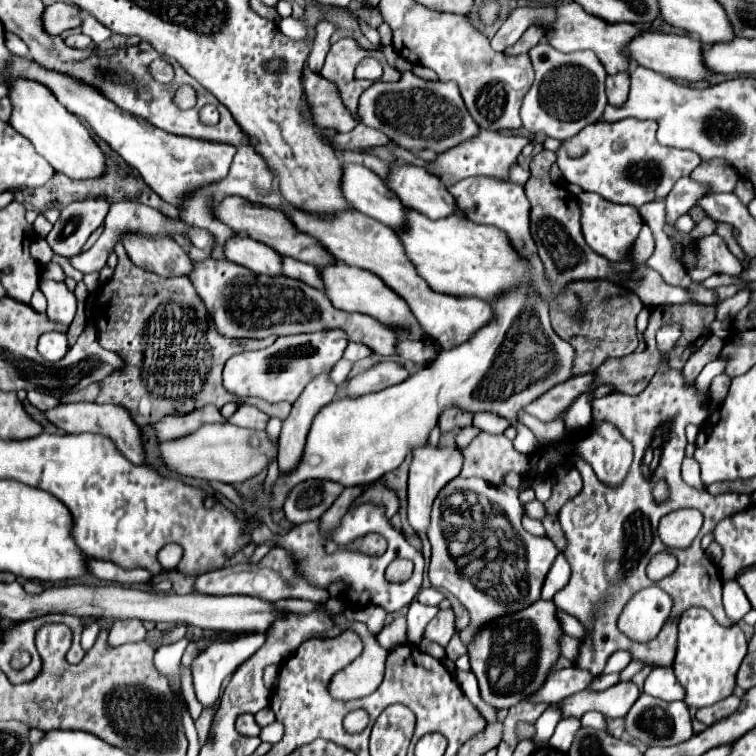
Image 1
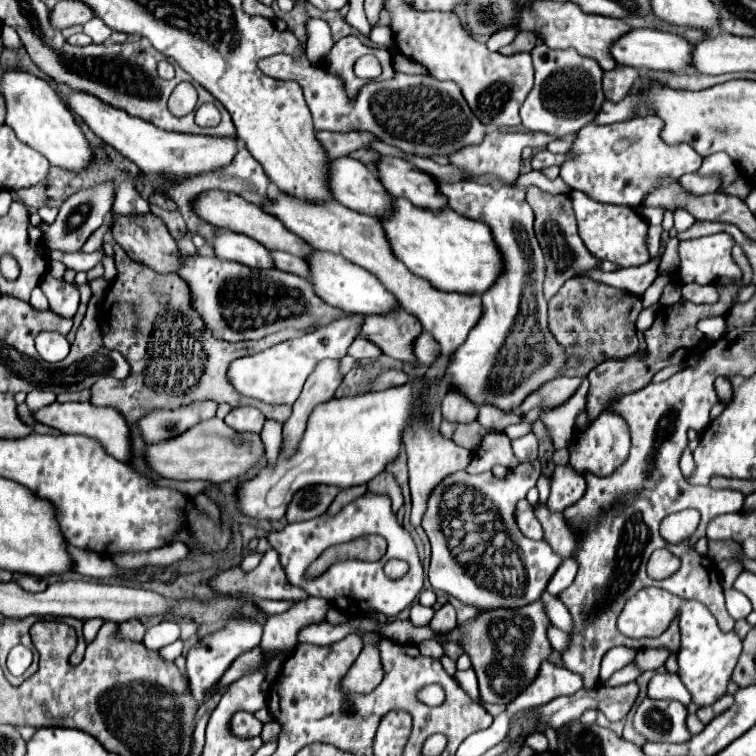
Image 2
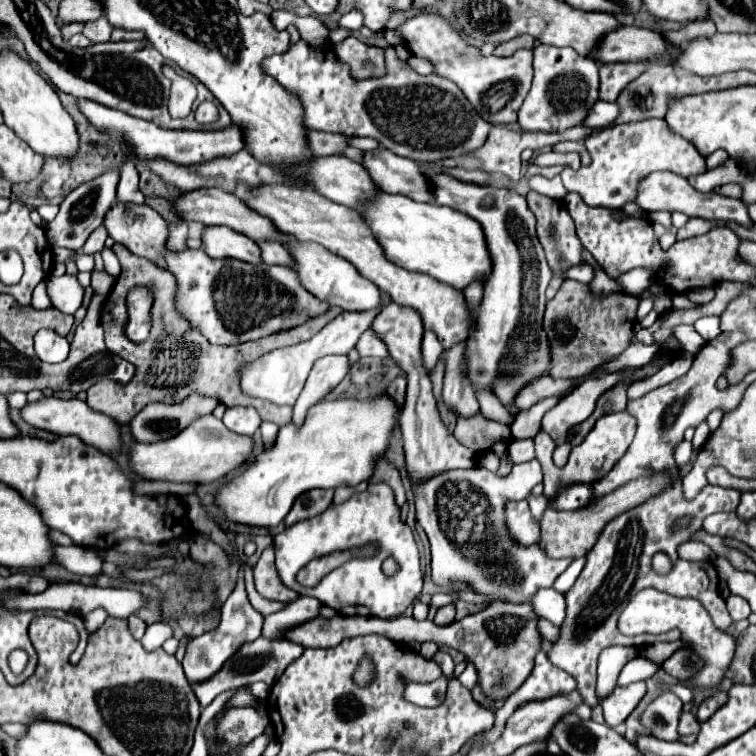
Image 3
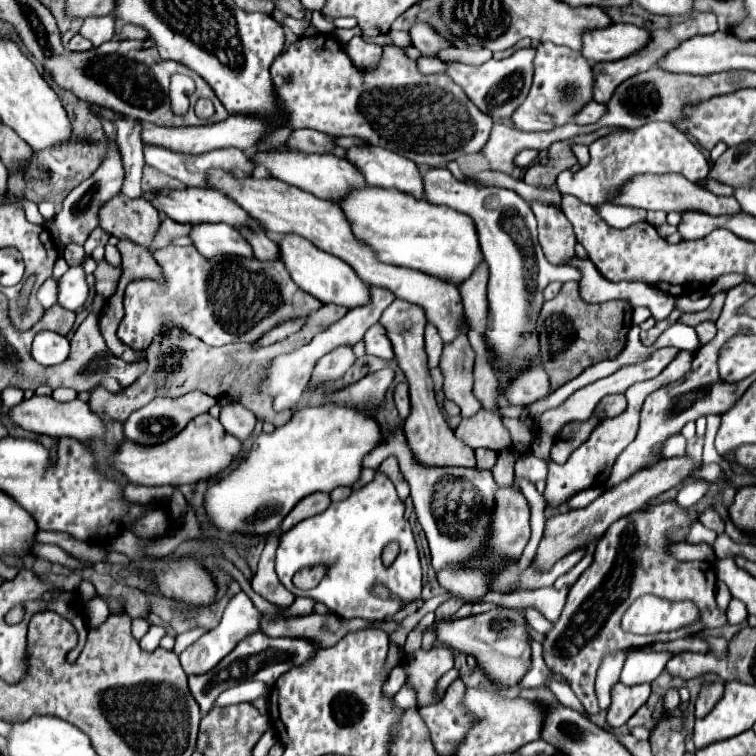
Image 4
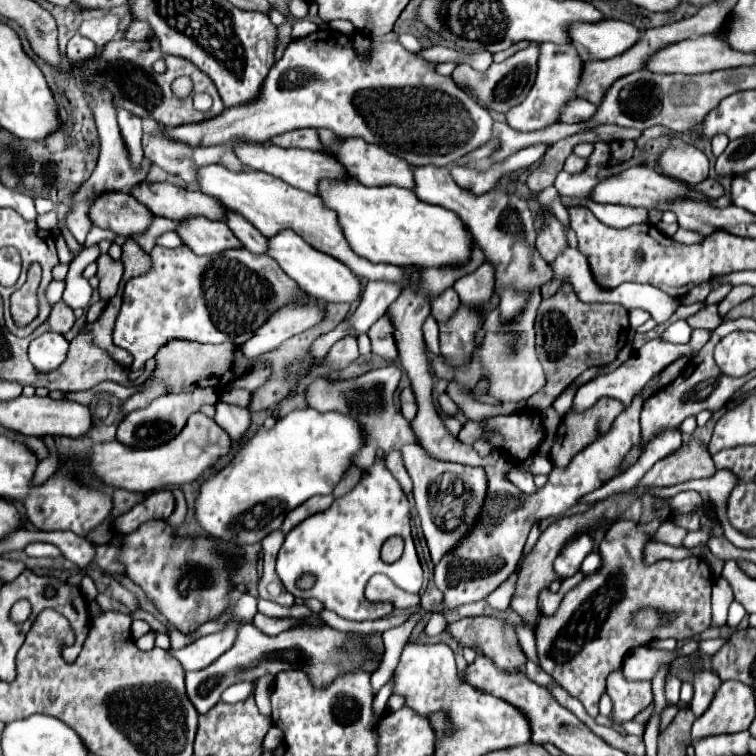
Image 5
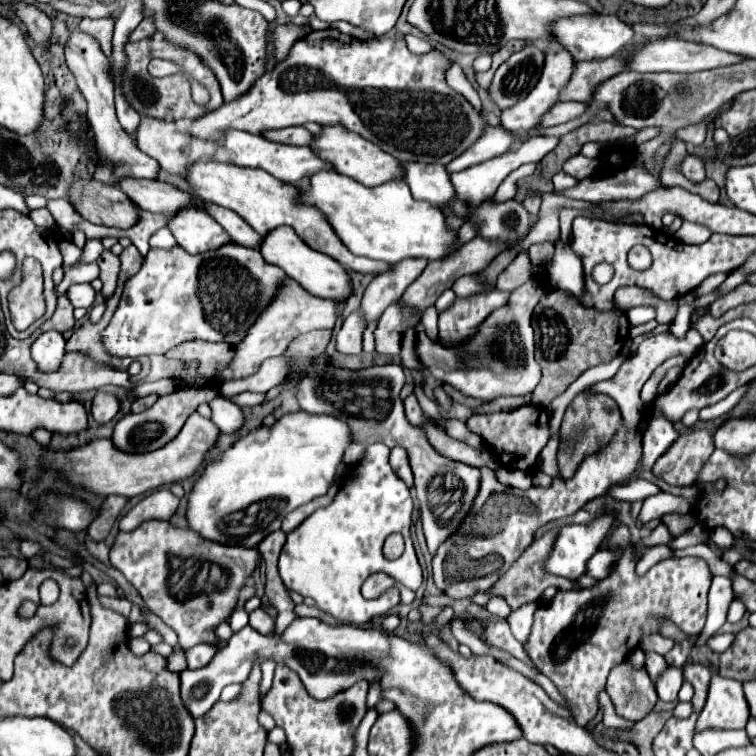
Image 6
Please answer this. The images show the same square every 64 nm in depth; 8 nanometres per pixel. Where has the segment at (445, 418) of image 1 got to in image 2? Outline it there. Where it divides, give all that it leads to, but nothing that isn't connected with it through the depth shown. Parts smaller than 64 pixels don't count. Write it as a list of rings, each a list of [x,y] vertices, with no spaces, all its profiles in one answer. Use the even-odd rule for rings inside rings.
[[[448,390],[444,400],[442,400],[442,416],[448,422],[456,422],[456,424],[468,424],[472,420],[476,420],[478,408],[476,404],[472,404],[464,394],[460,394],[458,390]]]

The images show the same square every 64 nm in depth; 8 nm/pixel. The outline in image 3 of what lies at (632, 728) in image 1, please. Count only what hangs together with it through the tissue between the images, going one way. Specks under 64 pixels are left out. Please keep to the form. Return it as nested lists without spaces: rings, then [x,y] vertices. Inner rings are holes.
[[[666,692],[646,708],[646,712],[642,714],[642,724],[652,736],[660,740],[668,740],[668,742],[684,740],[678,734],[680,712],[682,712],[680,698],[672,692]]]

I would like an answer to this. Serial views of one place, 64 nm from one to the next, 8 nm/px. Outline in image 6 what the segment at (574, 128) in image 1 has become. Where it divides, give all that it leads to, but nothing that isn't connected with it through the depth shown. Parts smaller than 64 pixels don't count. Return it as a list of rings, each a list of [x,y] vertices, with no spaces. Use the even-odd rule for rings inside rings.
[[[548,48],[546,52],[546,66],[540,76],[536,88],[512,108],[502,110],[500,126],[508,128],[510,132],[528,132],[532,130],[544,112],[556,102],[560,88],[566,84],[568,76],[572,76],[574,60],[568,52],[560,52],[560,48]]]

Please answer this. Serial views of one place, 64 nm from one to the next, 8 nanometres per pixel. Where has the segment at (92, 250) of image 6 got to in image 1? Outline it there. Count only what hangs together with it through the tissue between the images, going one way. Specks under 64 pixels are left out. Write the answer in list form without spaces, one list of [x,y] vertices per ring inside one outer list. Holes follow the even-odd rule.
[[[42,280],[40,290],[48,300],[48,310],[46,310],[48,318],[62,324],[70,324],[76,314],[74,292],[68,290],[64,282],[54,282],[54,280]]]

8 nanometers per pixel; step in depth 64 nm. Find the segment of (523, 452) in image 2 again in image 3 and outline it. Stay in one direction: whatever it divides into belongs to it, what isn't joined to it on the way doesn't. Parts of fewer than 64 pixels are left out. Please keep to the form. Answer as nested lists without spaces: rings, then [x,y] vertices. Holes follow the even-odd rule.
[[[512,440],[512,446],[508,448],[508,456],[512,456],[514,464],[528,462],[534,458],[534,440]]]

